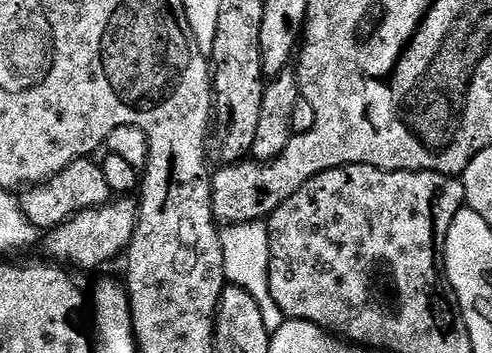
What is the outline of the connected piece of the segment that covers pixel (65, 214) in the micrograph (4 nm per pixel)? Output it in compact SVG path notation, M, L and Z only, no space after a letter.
M78 158L56 176L52 176L48 182L23 189L20 194L20 203L23 214L31 225L37 227L39 231L49 232L82 210L103 206L104 203L111 201L111 198L101 165L90 158Z

